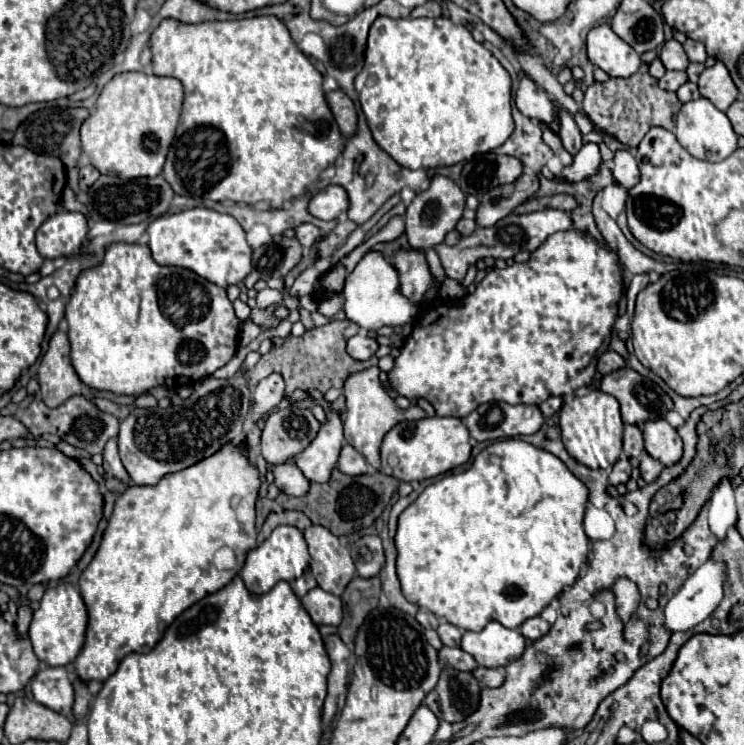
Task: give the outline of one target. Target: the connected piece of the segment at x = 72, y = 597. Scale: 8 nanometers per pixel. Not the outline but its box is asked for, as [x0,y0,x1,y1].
[29,583,87,665]

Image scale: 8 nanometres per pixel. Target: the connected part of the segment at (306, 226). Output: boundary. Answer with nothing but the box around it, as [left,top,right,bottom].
[295,223,321,247]

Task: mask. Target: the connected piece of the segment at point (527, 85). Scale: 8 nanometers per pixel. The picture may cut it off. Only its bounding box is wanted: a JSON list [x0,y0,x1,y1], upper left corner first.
[513,79,551,125]

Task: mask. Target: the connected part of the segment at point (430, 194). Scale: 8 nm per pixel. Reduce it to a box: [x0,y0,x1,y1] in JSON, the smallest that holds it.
[405,175,465,251]

